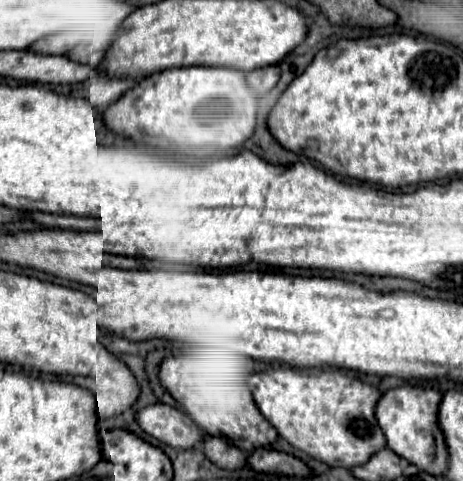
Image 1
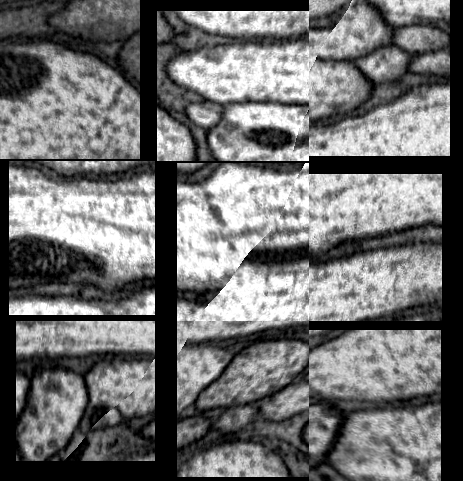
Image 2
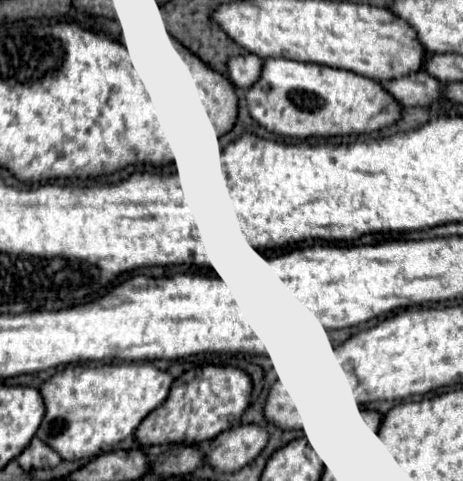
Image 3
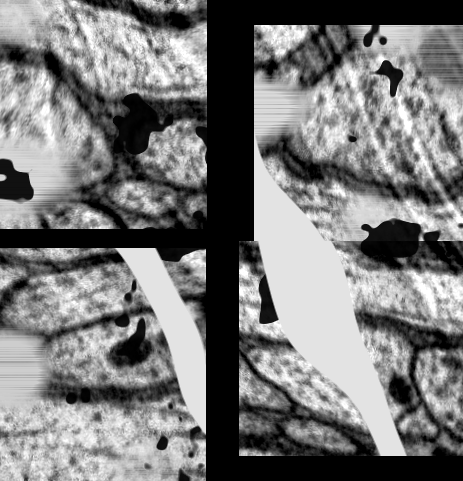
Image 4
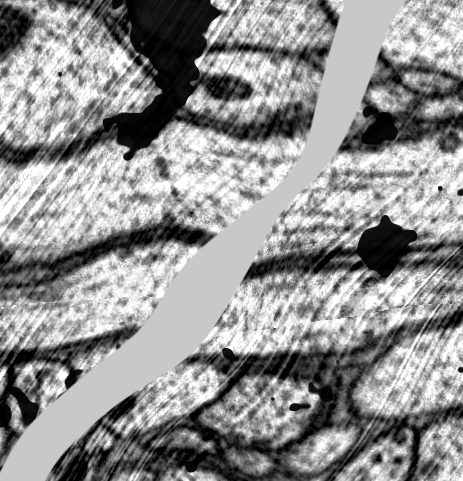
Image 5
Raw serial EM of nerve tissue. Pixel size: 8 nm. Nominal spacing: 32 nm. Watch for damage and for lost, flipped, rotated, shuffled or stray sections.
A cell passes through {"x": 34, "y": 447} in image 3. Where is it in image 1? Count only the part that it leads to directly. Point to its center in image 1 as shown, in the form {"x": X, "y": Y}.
{"x": 384, "y": 466}

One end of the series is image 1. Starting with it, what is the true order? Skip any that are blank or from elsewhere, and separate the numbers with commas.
1, 5, 2, 4, 3

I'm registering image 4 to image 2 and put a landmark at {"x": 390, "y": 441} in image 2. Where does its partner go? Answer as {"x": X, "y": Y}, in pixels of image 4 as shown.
{"x": 6, "y": 223}

